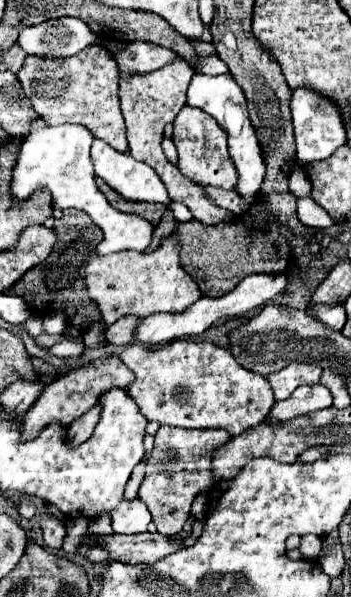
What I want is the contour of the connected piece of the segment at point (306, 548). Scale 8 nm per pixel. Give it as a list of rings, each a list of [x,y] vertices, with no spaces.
[[[302,536],[302,544],[300,544],[300,552],[302,552],[302,558],[306,560],[316,560],[318,554],[320,554],[320,548],[322,548],[322,540],[318,536]]]

